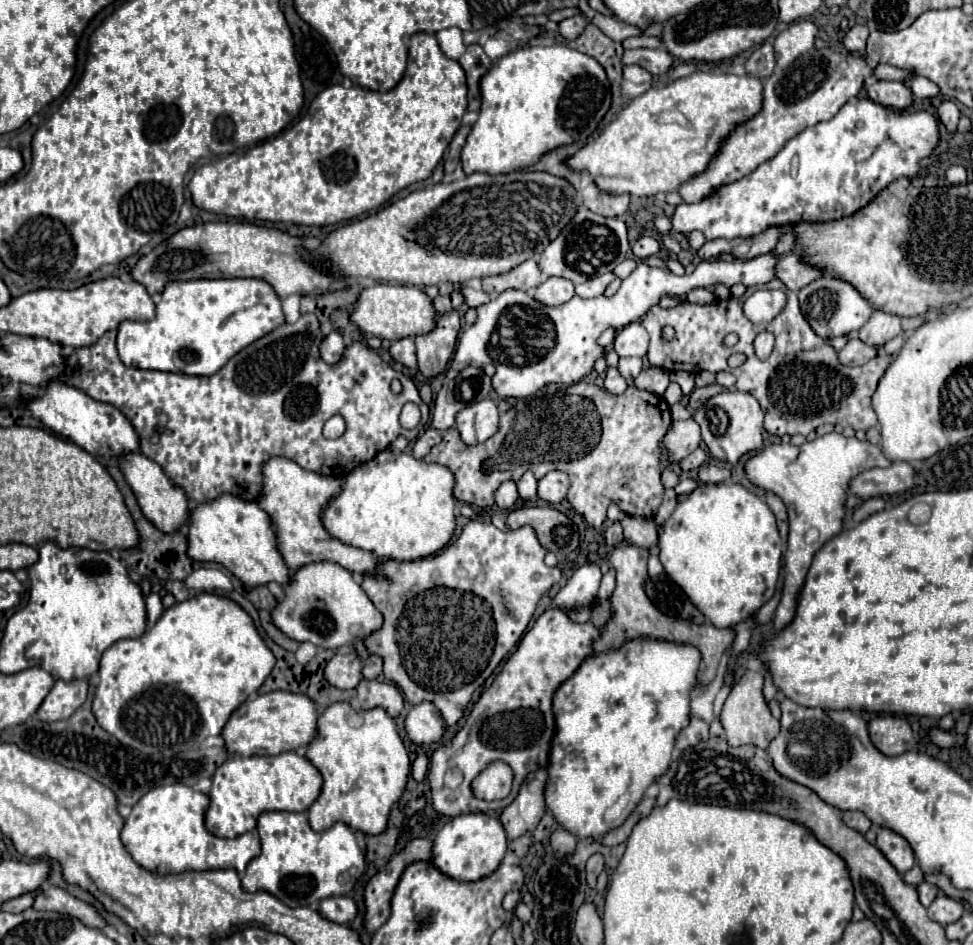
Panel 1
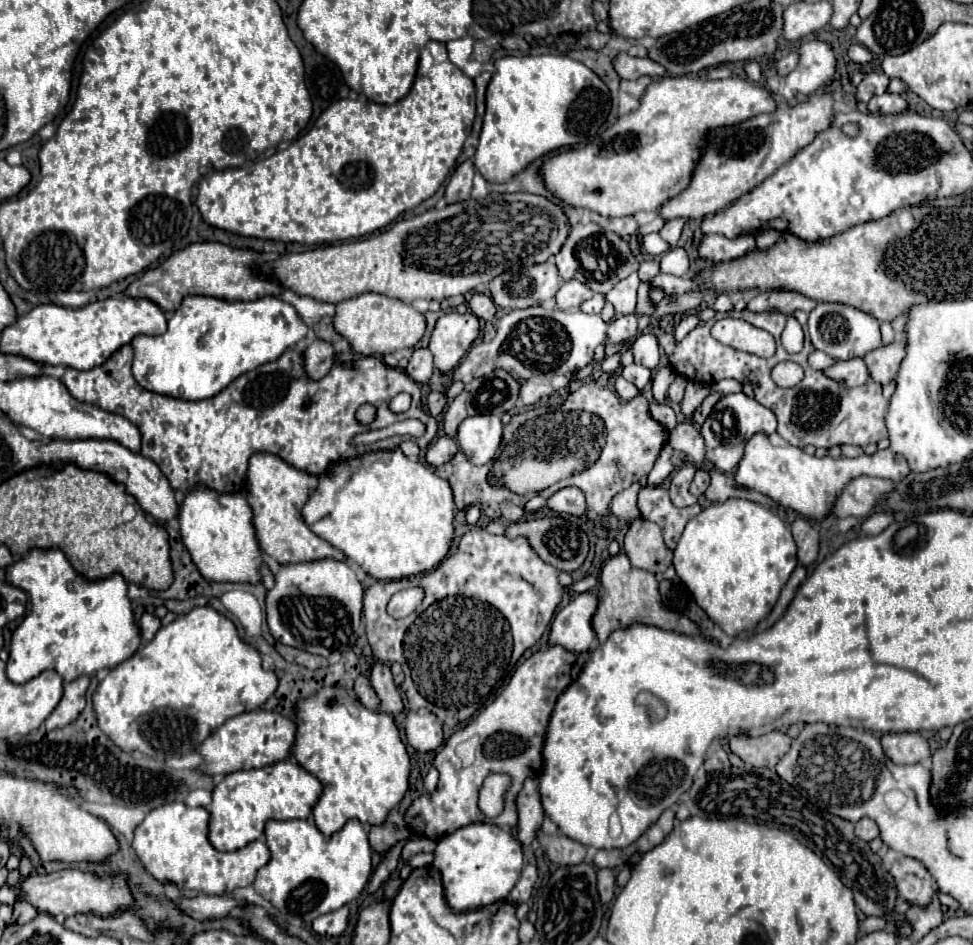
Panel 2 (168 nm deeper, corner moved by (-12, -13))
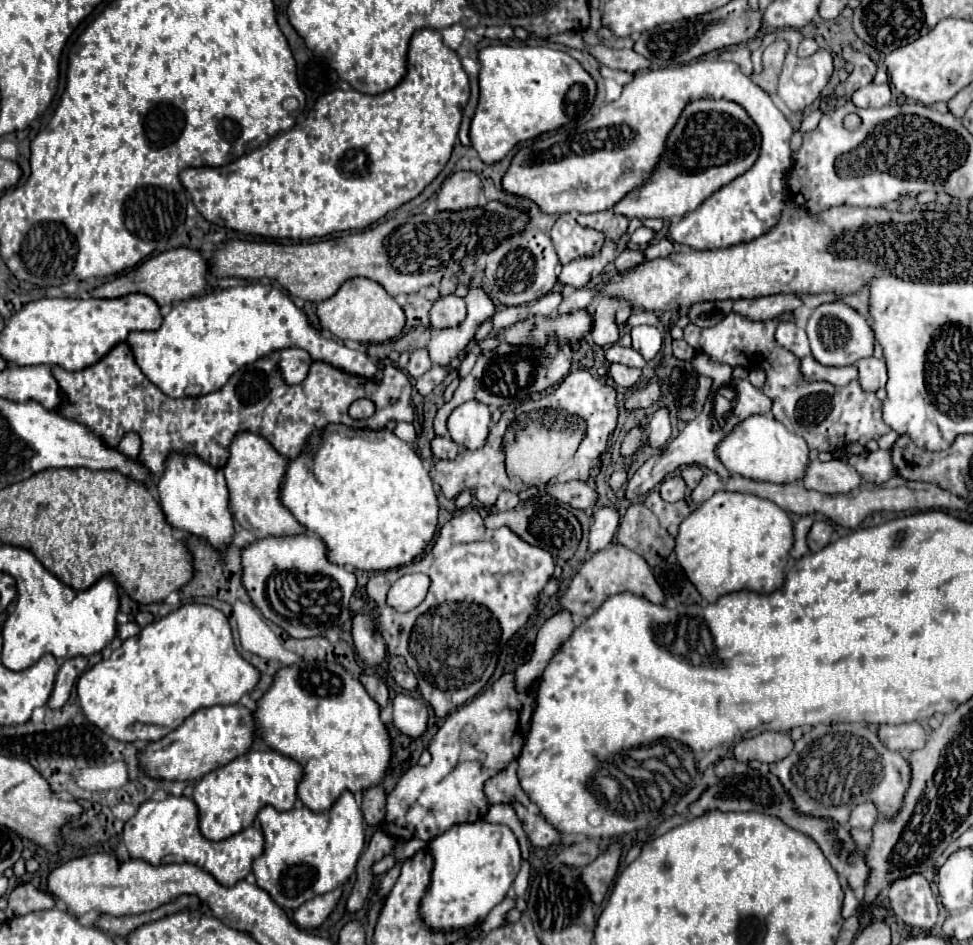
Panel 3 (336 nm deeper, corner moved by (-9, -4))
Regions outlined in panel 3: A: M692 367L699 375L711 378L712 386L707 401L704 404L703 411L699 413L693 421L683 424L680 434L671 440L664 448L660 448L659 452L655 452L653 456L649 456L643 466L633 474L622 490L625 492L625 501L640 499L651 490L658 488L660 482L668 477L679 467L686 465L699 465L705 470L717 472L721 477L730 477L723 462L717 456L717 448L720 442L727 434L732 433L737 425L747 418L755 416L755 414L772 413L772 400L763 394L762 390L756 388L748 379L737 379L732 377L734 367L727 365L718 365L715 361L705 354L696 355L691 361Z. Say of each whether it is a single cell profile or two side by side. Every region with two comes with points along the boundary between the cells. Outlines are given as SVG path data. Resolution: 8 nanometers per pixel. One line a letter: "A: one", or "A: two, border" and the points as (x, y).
A: one

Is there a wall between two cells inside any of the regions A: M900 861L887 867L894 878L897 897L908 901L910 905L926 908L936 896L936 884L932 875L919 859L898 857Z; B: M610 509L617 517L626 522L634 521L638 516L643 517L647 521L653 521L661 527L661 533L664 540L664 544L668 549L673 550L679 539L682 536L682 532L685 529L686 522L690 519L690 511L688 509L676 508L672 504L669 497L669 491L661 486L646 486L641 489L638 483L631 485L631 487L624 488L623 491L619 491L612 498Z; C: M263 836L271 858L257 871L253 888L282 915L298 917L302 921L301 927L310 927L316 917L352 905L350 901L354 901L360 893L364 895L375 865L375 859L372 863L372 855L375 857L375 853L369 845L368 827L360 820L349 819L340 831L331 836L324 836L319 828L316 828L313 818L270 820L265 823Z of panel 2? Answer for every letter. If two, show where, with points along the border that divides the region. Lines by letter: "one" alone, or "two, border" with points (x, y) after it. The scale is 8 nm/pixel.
A: one
B: two, border (642, 489), (636, 497), (639, 515)
C: one

